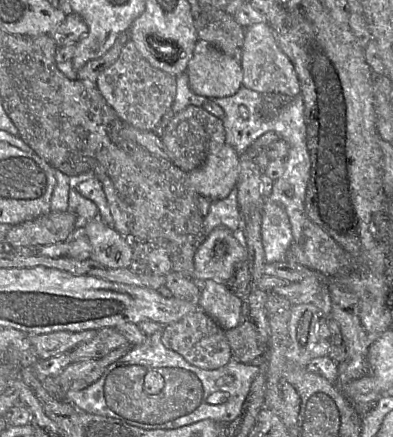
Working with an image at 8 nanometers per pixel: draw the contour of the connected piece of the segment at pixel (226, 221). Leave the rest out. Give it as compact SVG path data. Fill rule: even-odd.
M236 186L229 195L221 200L211 201L207 215L203 217L203 228L206 236L216 227L223 226L232 232L242 230L242 214L237 201Z

